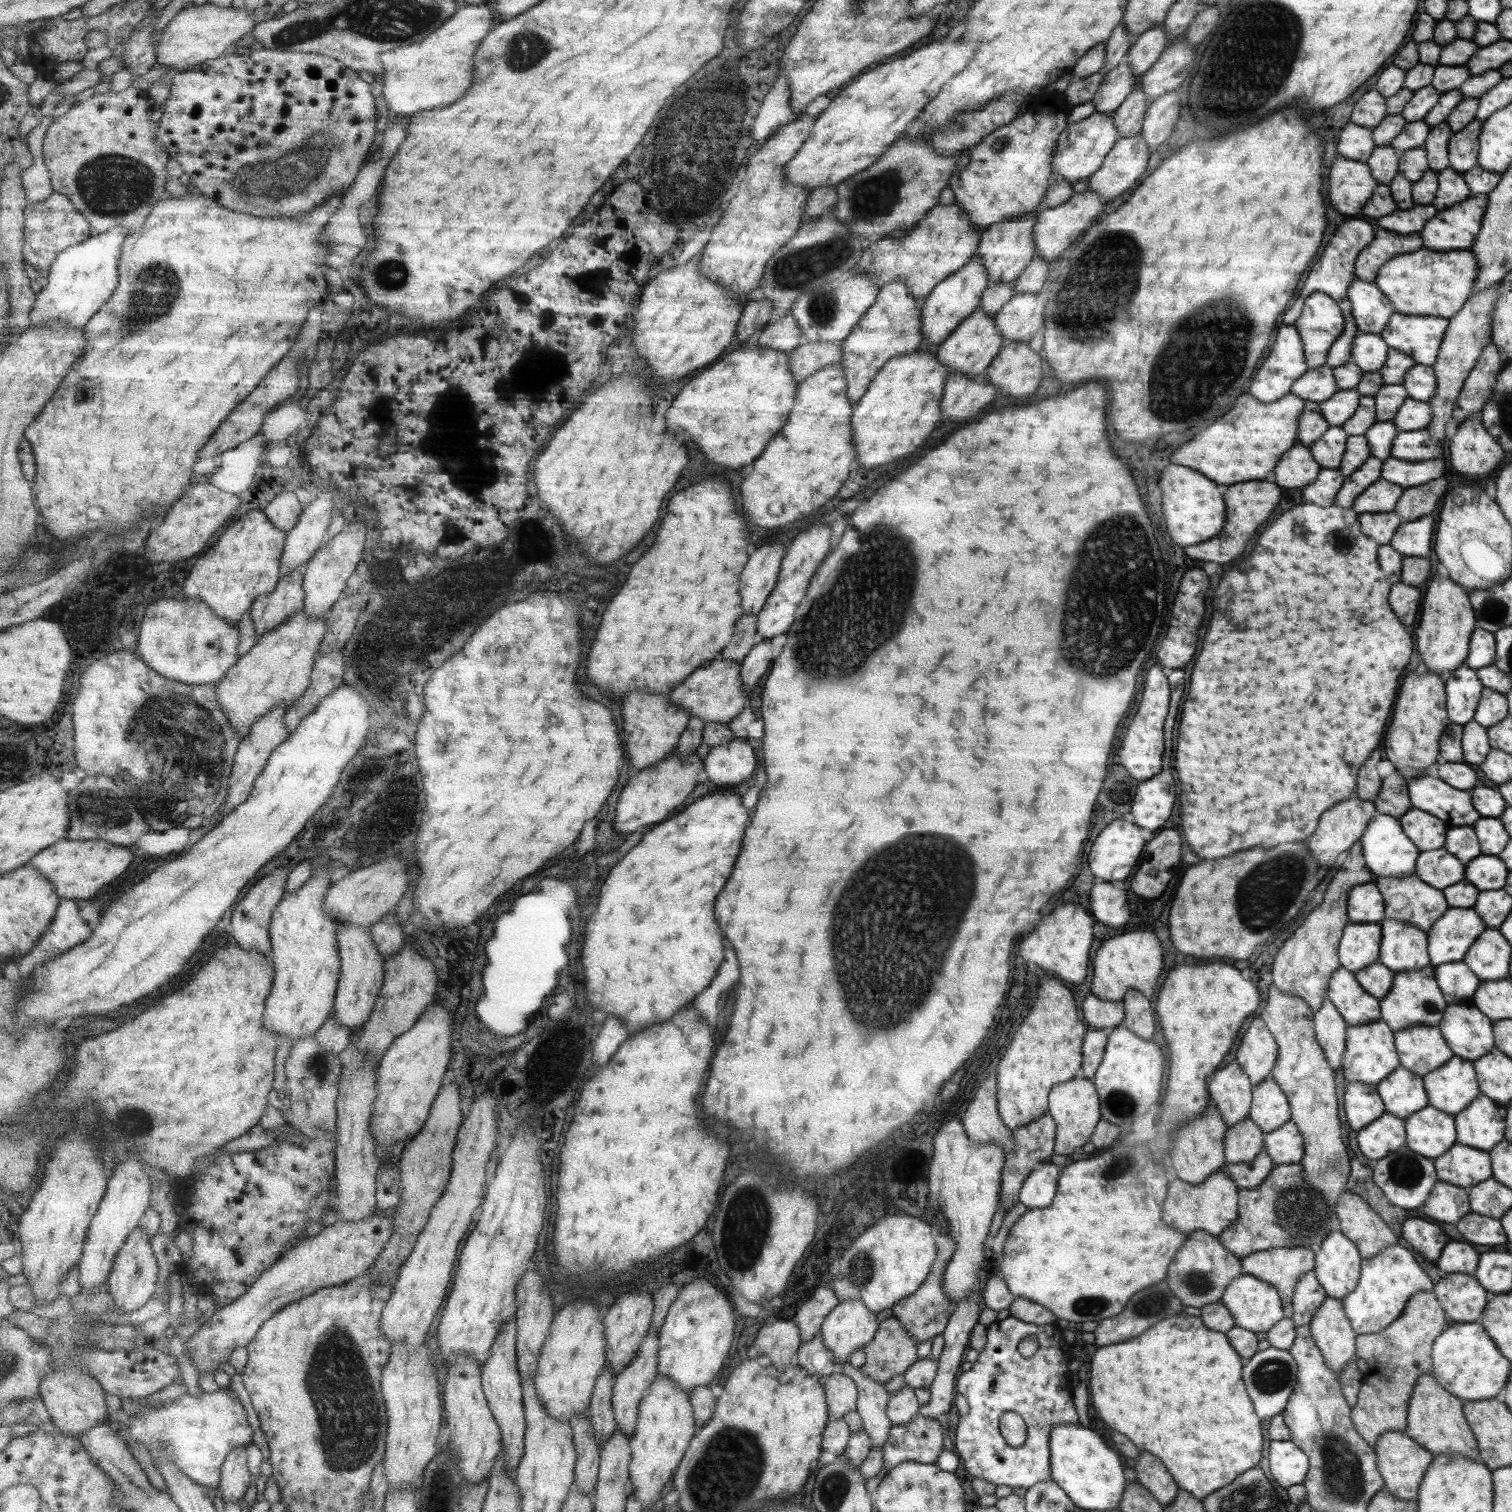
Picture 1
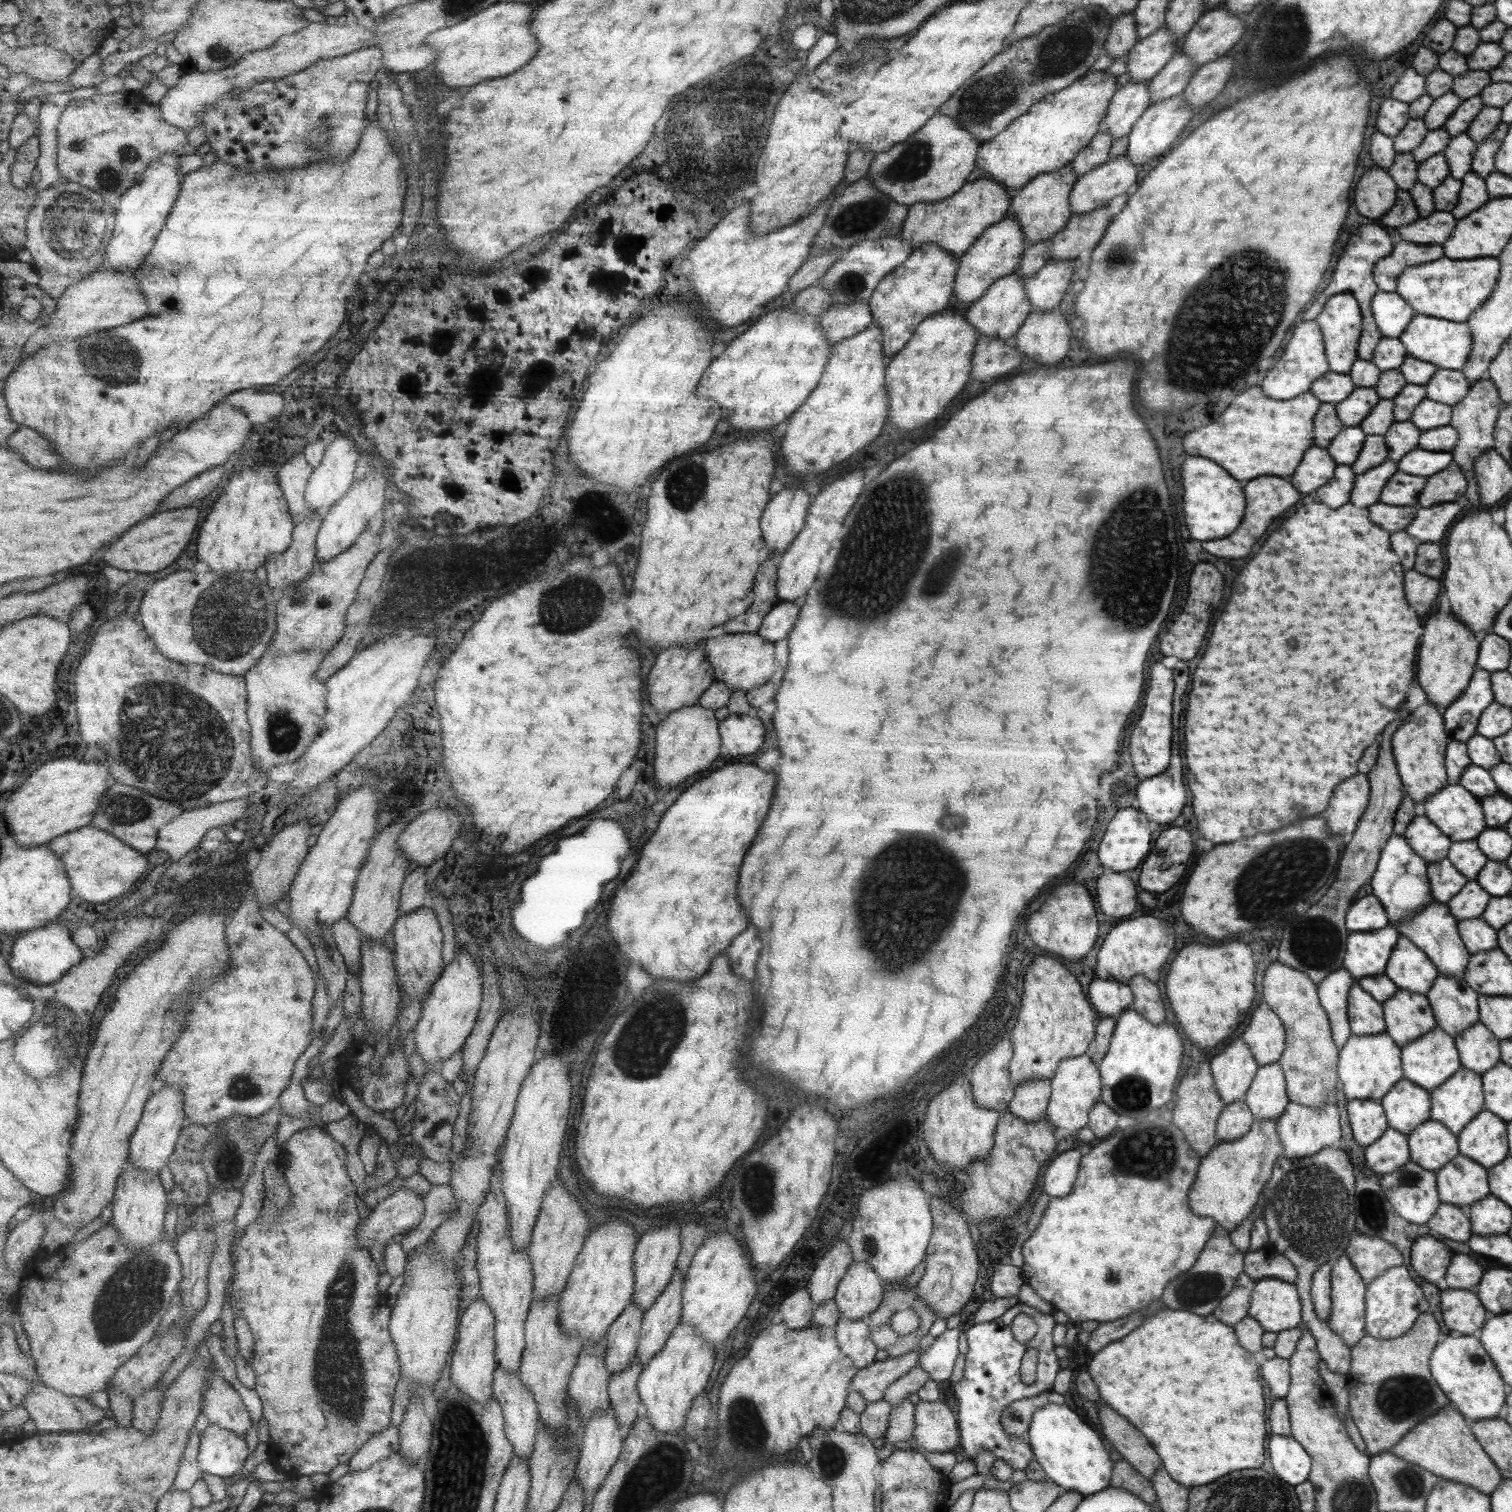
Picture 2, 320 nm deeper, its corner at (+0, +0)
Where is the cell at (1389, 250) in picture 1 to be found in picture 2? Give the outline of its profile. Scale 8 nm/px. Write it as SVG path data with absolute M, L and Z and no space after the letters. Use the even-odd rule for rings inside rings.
M1397 240L1392 253L1376 262L1372 275L1383 292L1396 292L1396 279L1405 268L1442 258L1443 248L1438 244L1415 244Z

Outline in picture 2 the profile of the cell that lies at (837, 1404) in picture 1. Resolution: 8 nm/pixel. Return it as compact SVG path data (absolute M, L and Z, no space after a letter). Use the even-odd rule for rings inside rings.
M920 1349L902 1354L900 1357L887 1357L885 1360L872 1362L860 1368L860 1372L852 1377L849 1390L861 1394L866 1402L880 1401L884 1391L898 1378L907 1374L916 1366Z

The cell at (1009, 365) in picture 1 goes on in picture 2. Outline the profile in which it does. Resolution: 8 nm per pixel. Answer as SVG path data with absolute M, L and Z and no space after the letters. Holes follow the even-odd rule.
M1032 307L1024 324L1016 330L1012 343L1019 352L1024 354L1025 360L1033 360L1039 364L1055 364L1069 350L1069 329L1070 326L1067 326L1065 316L1058 308L1036 309Z

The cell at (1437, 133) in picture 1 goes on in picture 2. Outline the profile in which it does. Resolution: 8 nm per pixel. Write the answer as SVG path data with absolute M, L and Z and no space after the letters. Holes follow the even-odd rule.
M1465 133L1449 138L1442 156L1445 158L1450 178L1460 182L1470 172L1471 158L1475 155L1475 148L1476 143L1473 143Z

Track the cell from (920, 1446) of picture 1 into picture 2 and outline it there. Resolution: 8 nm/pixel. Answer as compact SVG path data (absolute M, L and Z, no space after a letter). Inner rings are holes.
M918 1401L914 1406L913 1440L904 1443L903 1447L925 1452L949 1452L959 1444L960 1430L957 1430L953 1412L935 1402Z

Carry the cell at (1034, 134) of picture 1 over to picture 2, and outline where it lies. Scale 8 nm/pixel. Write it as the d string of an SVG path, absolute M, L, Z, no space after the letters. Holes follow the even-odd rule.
M1088 71L1079 80L1073 82L1067 89L1061 89L1042 98L1035 105L1028 108L1028 112L1021 114L1012 121L992 141L983 142L977 154L977 169L982 171L982 176L1001 183L1009 194L1027 185L1037 174L1049 174L1063 168L1073 160L1077 152L1081 151L1089 140L1097 134L1102 127L1104 116L1108 110L1108 104L1117 88L1116 76L1107 71Z

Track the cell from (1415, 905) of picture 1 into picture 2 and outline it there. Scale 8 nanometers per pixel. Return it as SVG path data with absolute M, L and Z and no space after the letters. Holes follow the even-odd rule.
M1429 903L1421 912L1414 914L1413 918L1401 920L1400 924L1393 926L1401 935L1410 939L1417 947L1420 947L1433 966L1439 971L1439 975L1448 975L1449 978L1463 979L1468 960L1471 956L1460 938L1457 925L1459 921L1448 910L1446 904Z

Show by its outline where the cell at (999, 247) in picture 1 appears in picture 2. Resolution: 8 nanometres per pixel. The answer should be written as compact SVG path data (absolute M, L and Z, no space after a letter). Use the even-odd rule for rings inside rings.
M1067 164L1055 172L1037 174L1027 185L1023 185L1019 190L1013 192L1011 208L1007 215L1015 217L1020 222L1027 245L1035 245L1036 242L1051 238L1068 224L1073 213L1069 195L1077 180L1079 180L1078 176L1073 174L1072 167Z

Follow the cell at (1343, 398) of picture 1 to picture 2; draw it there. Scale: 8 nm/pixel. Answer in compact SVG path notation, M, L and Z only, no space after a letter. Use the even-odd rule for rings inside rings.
M1355 387L1345 400L1335 404L1337 419L1344 427L1358 427L1379 401L1374 387Z

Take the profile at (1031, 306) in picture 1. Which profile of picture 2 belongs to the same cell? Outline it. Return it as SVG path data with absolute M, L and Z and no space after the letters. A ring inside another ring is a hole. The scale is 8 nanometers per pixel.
M1048 261L1033 276L1024 281L1025 294L1036 309L1057 308L1061 297L1065 295L1067 282L1074 272L1073 261Z

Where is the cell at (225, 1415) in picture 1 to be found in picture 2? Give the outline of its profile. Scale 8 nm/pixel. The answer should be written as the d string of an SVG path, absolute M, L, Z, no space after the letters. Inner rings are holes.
M210 1424L203 1431L197 1456L201 1472L226 1481L244 1469L249 1457L249 1444L245 1437L217 1424Z

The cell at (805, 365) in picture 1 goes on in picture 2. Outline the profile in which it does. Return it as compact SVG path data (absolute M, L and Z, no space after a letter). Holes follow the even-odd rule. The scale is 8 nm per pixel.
M868 299L847 304L833 303L819 316L819 322L826 338L832 344L865 330L873 322L872 311Z

